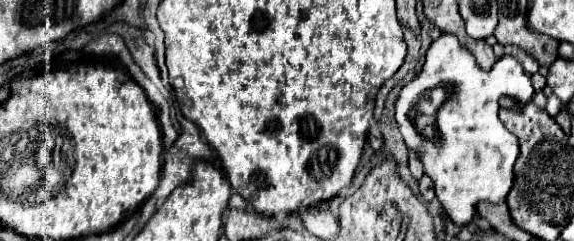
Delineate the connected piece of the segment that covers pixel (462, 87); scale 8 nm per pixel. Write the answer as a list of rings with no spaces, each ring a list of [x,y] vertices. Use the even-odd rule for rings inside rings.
[[[443,33],[431,43],[421,73],[401,89],[395,105],[399,131],[407,147],[419,153],[425,173],[435,183],[437,199],[443,203],[455,225],[469,225],[477,215],[477,205],[481,201],[501,203],[507,199],[513,185],[513,165],[519,155],[519,143],[517,137],[501,123],[497,101],[507,95],[527,105],[533,99],[533,93],[535,89],[531,85],[531,77],[511,55],[501,57],[489,71],[483,71],[475,57],[451,33]],[[439,85],[451,85],[451,91],[435,115],[435,137],[427,139],[417,131],[409,115],[419,101],[419,95]]]

